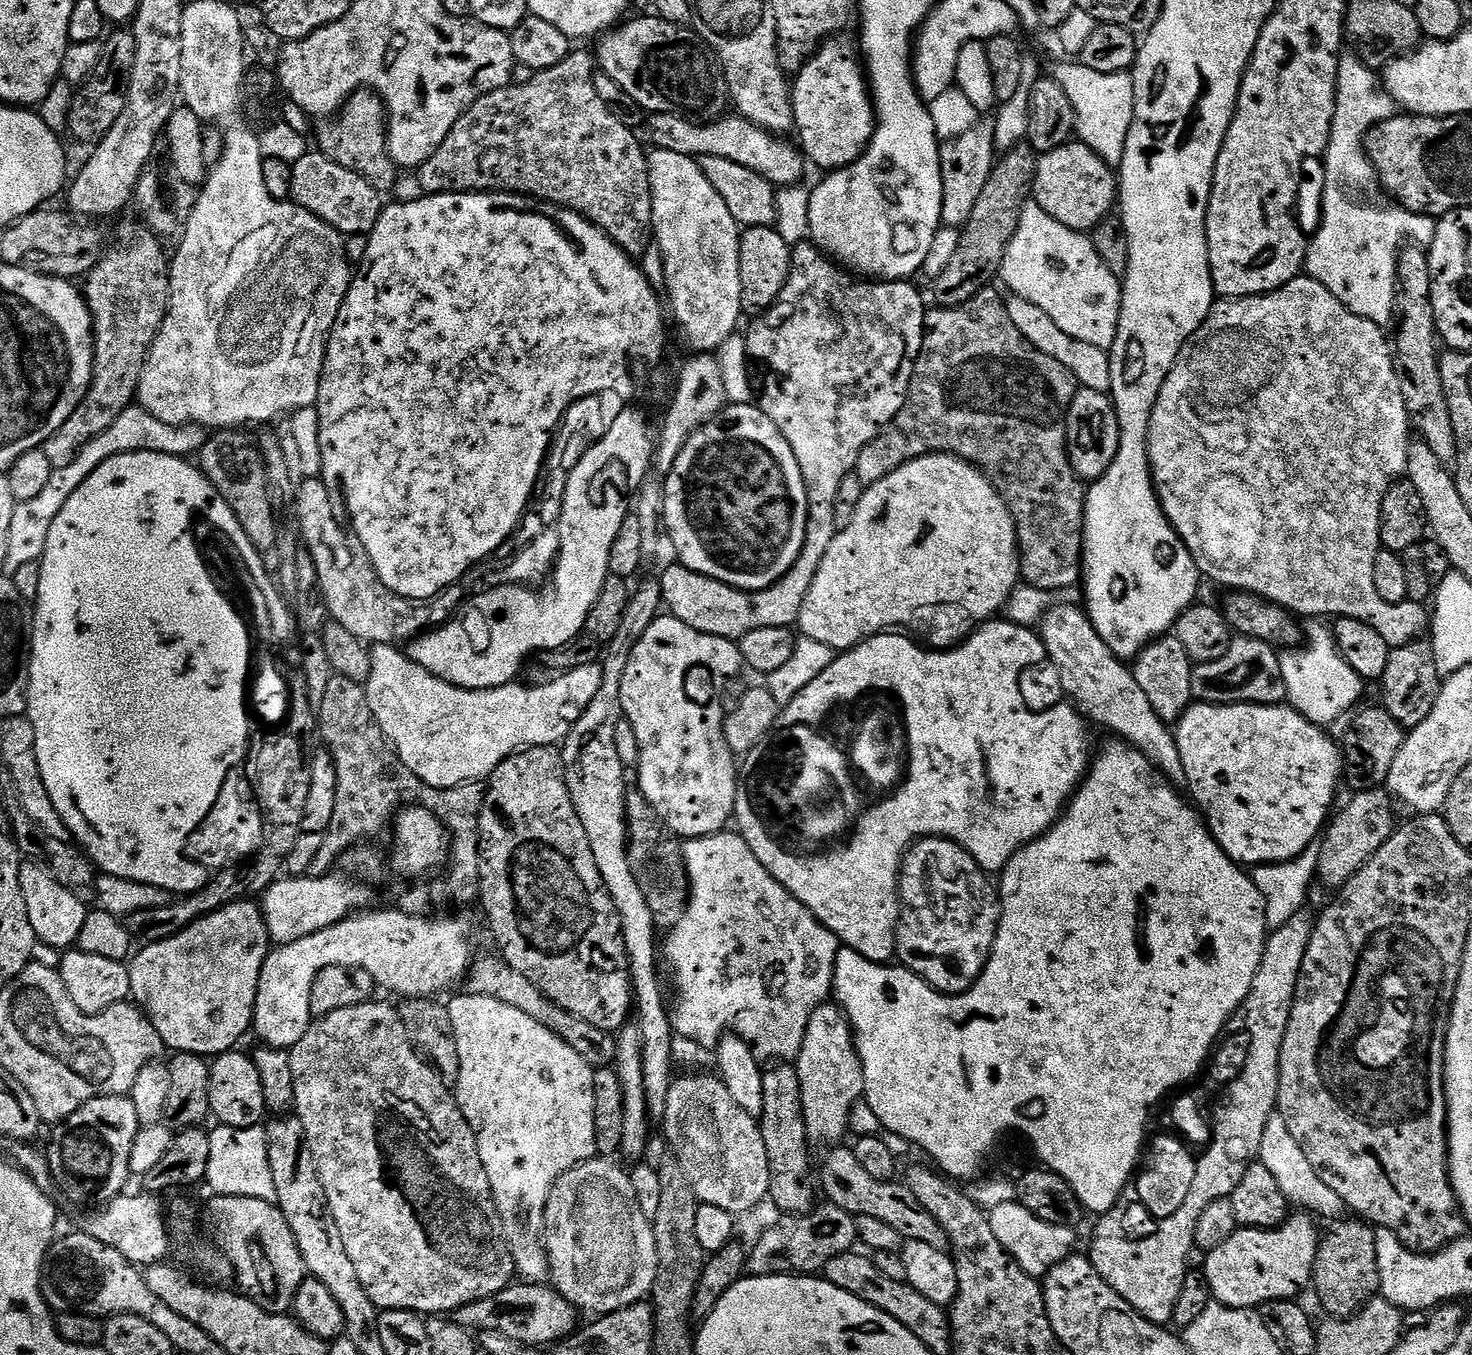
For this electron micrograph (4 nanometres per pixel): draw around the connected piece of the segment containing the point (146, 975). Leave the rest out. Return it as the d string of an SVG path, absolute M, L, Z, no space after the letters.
M254 900L227 904L196 920L174 938L145 945L129 963L131 999L158 1030L165 1047L206 1058L231 1051L253 1025L261 968L270 951L271 940L263 909Z

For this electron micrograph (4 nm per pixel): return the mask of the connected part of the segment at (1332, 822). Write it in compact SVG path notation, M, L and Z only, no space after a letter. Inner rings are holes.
M1375 788L1369 792L1358 792L1351 798L1353 800L1340 813L1337 811L1329 819L1319 841L1319 856L1316 859L1316 880L1319 887L1321 884L1324 888L1332 888L1331 890L1343 888L1346 882L1350 882L1350 878L1354 878L1354 874L1362 870L1362 866L1371 862L1374 854L1378 854L1378 850L1393 834L1393 801L1387 789Z

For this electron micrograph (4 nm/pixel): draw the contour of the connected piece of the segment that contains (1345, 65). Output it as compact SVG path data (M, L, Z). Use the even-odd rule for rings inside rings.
M1347 54L1341 55L1340 65L1336 67L1336 109L1334 110L1334 122L1332 123L1332 130L1330 132L1328 151L1325 152L1322 157L1322 163L1324 163L1324 221L1320 224L1320 233L1314 238L1311 237L1306 261L1307 275L1317 280L1322 286L1326 286L1326 290L1330 290L1330 294L1334 294L1334 298L1338 298L1338 302L1345 304L1351 312L1358 314L1362 318L1366 318L1370 322L1374 322L1379 328L1383 329L1387 329L1389 325L1393 323L1394 313L1396 311L1396 298L1398 295L1398 257L1402 252L1400 243L1403 242L1404 236L1408 240L1424 239L1424 242L1428 242L1431 241L1432 233L1436 231L1436 220L1433 219L1433 217L1415 216L1413 212L1408 212L1399 206L1393 206L1393 208L1379 208L1376 204L1367 204L1367 202L1364 201L1364 192L1377 191L1378 188L1376 168L1366 155L1368 134L1377 124L1381 124L1384 120L1391 120L1393 116L1397 115L1397 112L1398 105L1395 104L1387 92L1382 90L1382 84L1378 79L1377 73L1375 76L1356 56L1347 56Z

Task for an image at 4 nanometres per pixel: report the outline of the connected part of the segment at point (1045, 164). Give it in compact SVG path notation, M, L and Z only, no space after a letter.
M1069 142L1058 150L1041 155L1036 166L1034 185L1035 203L1048 206L1052 195L1060 188L1060 212L1055 213L1058 222L1072 232L1091 233L1093 228L1103 224L1108 212L1113 211L1118 200L1118 176L1108 169L1108 164L1099 156L1095 147L1083 142Z

